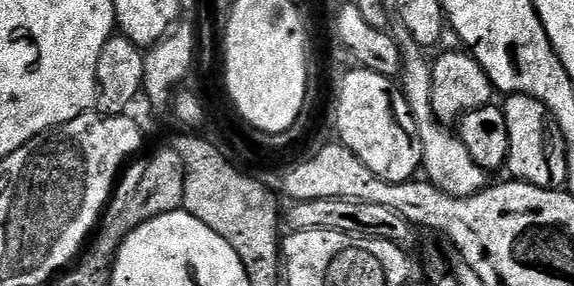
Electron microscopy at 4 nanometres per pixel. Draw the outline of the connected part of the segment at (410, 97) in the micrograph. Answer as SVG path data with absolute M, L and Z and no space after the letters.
M401 28L395 29L392 37L398 44L398 49L402 52L402 69L400 71L400 89L402 95L406 97L408 108L414 117L416 132L418 133L418 143L422 145L422 165L421 169L426 170L425 177L430 183L443 190L448 196L453 198L467 198L476 192L485 190L488 185L487 171L482 170L468 156L468 148L453 133L450 134L445 125L439 122L437 116L432 112L432 65L431 59L426 59L427 51L408 36L408 32Z

